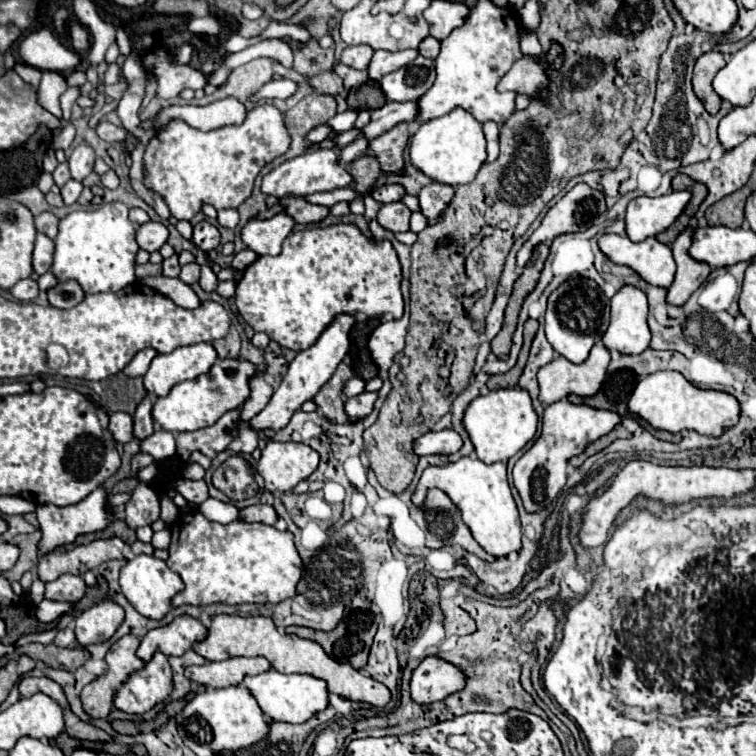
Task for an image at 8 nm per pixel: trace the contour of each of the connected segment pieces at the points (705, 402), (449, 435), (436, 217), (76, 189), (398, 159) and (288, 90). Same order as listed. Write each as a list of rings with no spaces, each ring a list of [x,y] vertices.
[[[657,371],[637,383],[629,399],[629,411],[645,419],[655,429],[663,429],[669,433],[689,429],[707,437],[719,437],[723,431],[737,425],[741,407],[739,401],[729,393],[697,389],[677,371]]]
[[[453,429],[429,431],[413,443],[417,455],[439,455],[439,453],[455,453],[463,447],[463,439]]]
[[[433,181],[431,185],[423,187],[419,193],[419,203],[421,203],[421,213],[429,219],[429,225],[435,225],[441,221],[445,209],[449,207],[449,201],[455,197],[455,187],[437,183]]]
[[[69,179],[69,181],[67,181],[63,187],[61,187],[61,195],[63,195],[65,205],[75,203],[75,201],[79,199],[81,191],[83,191],[83,185],[81,185],[79,181],[75,181],[75,179]]]
[[[399,123],[393,129],[369,141],[367,151],[379,161],[381,171],[385,175],[405,175],[403,153],[407,143],[409,143],[409,127],[407,123]]]
[[[279,79],[279,81],[271,81],[265,87],[261,87],[261,91],[253,97],[253,101],[259,99],[269,99],[269,97],[279,97],[279,99],[287,99],[297,91],[297,83],[289,81],[289,79]]]

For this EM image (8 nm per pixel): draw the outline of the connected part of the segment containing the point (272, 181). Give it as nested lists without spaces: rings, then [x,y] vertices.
[[[317,149],[317,151],[307,151],[299,157],[293,157],[279,167],[275,167],[271,173],[263,177],[261,191],[265,195],[275,195],[277,199],[281,197],[303,197],[309,193],[325,193],[325,191],[335,191],[343,187],[353,187],[355,179],[353,175],[339,163],[339,155],[333,149]]]

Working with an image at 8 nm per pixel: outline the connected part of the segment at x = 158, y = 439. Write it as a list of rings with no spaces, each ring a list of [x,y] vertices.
[[[155,431],[151,437],[147,437],[141,443],[141,451],[153,455],[153,459],[157,463],[167,461],[169,457],[173,457],[173,453],[177,453],[177,445],[175,445],[175,435],[169,431]]]

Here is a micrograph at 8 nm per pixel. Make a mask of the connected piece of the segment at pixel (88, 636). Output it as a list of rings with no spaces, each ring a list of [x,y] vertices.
[[[111,599],[93,605],[75,619],[75,635],[79,645],[87,647],[105,643],[121,627],[123,619],[123,609]]]

